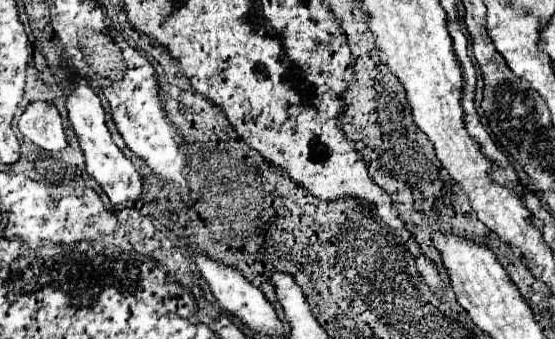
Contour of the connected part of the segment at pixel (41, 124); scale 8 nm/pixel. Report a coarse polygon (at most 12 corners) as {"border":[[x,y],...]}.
{"border":[[27,105],[23,137],[51,153],[69,147],[59,111]]}

